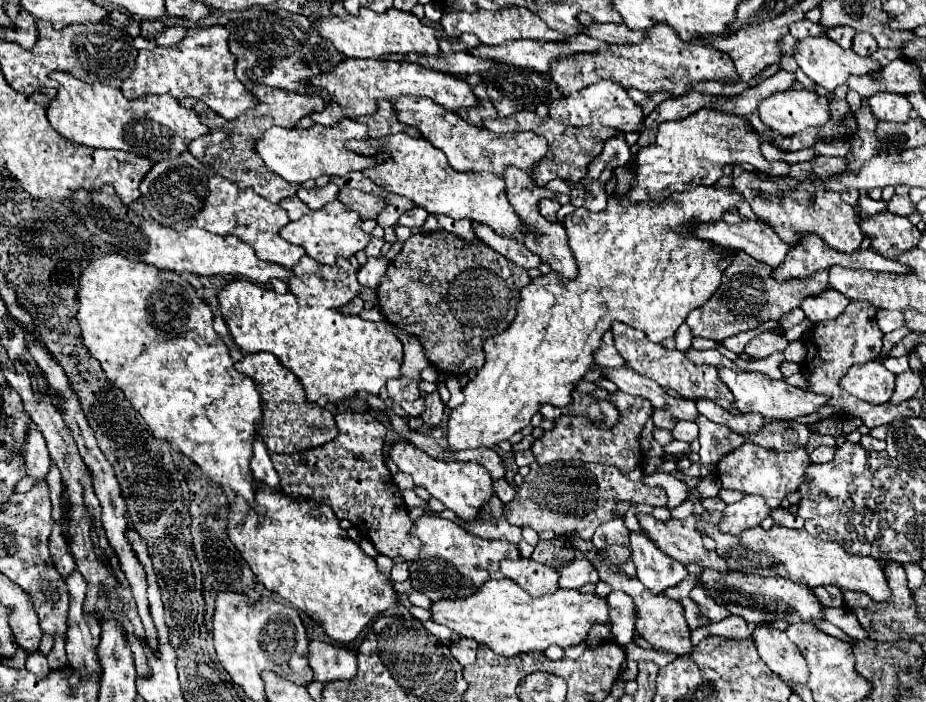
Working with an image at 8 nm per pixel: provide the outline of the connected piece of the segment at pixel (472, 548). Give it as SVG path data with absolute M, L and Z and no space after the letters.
M424 514L418 522L414 522L412 534L422 540L420 556L410 562L410 580L414 590L424 592L430 600L454 600L472 596L484 582L490 580L490 568L498 570L502 558L518 560L520 552L516 544L506 540L484 540L474 536L454 524L452 520L436 518Z

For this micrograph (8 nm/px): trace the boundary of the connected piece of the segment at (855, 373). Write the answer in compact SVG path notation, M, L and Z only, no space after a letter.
M872 360L868 364L854 364L842 378L842 388L852 396L866 400L870 404L890 402L894 394L896 374L886 370L880 362Z

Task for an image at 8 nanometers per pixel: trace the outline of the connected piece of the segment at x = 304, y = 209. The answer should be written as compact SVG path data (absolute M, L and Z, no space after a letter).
M298 196L284 198L284 200L280 200L278 204L288 212L290 220L300 220L300 218L302 218L302 216L306 216L308 212L312 212L312 210L308 208L308 204L306 204L306 202L302 202Z

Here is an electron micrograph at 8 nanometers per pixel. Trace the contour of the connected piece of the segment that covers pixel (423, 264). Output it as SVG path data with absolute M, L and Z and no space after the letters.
M436 230L424 234L412 234L402 252L388 264L388 270L376 288L378 304L388 322L402 326L406 332L416 334L424 346L424 352L430 364L448 374L464 374L470 368L484 366L484 348L482 344L498 336L512 324L516 318L516 304L520 300L520 290L530 284L532 278L524 268L518 268L498 252L494 252L488 244L474 238L472 242L464 242L460 236Z

